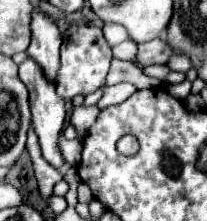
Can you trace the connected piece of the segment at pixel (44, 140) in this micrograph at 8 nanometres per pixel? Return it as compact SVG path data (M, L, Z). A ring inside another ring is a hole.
M28 58L26 62L20 64L18 68L18 76L20 80L26 84L28 92L30 92L30 110L32 110L32 126L34 126L34 132L40 140L40 150L42 150L42 156L48 164L52 164L54 168L62 168L66 162L64 162L64 156L60 152L60 146L58 146L58 138L60 138L60 132L62 132L62 124L64 124L64 116L66 116L66 110L64 110L64 100L58 98L56 94L56 88L54 84L50 84L44 74L40 74L40 68Z

